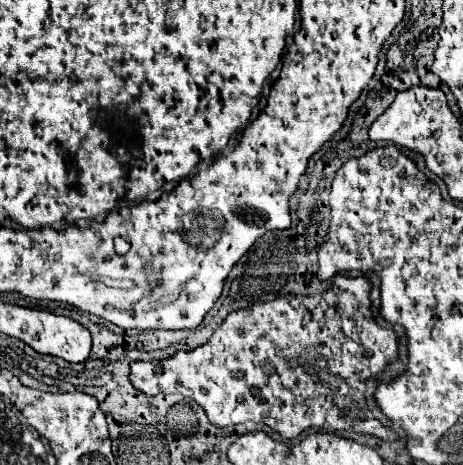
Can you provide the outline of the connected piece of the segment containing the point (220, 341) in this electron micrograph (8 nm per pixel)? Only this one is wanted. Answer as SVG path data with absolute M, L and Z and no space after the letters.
M336 275L332 281L330 295L332 305L322 303L324 295L318 297L280 297L268 303L252 305L248 309L232 311L226 321L214 331L206 345L196 347L190 353L178 351L176 355L162 361L132 361L130 381L132 385L146 393L182 393L192 397L208 413L208 419L218 427L230 427L244 421L266 423L272 431L280 433L284 439L296 439L302 431L310 427L320 427L324 431L354 431L370 433L380 439L396 439L396 433L388 433L380 421L370 413L364 399L364 383L374 373L384 371L384 365L398 355L398 337L392 329L382 329L374 323L370 313L370 283L366 277L342 277Z

